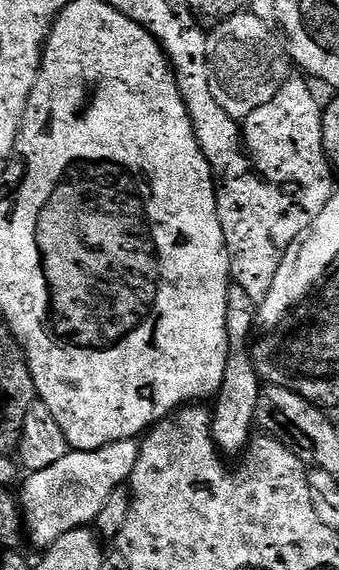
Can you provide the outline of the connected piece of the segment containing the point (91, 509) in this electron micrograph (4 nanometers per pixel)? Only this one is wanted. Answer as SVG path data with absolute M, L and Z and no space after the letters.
M136 440L111 443L95 451L71 451L51 467L26 476L25 486L19 492L20 515L24 518L24 532L28 540L44 551L67 531L84 529L96 522L111 491L122 488L135 471L137 462Z

